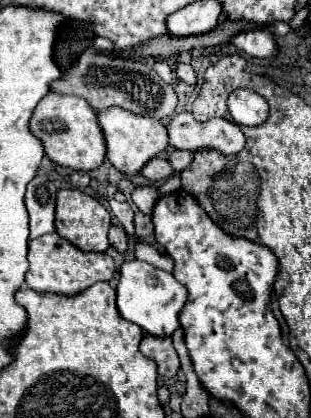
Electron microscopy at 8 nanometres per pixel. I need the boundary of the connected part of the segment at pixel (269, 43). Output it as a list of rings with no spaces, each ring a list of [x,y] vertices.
[[[253,29],[247,33],[239,33],[233,37],[233,45],[239,51],[245,51],[251,57],[259,59],[271,59],[277,55],[277,41],[271,31],[267,29]]]

